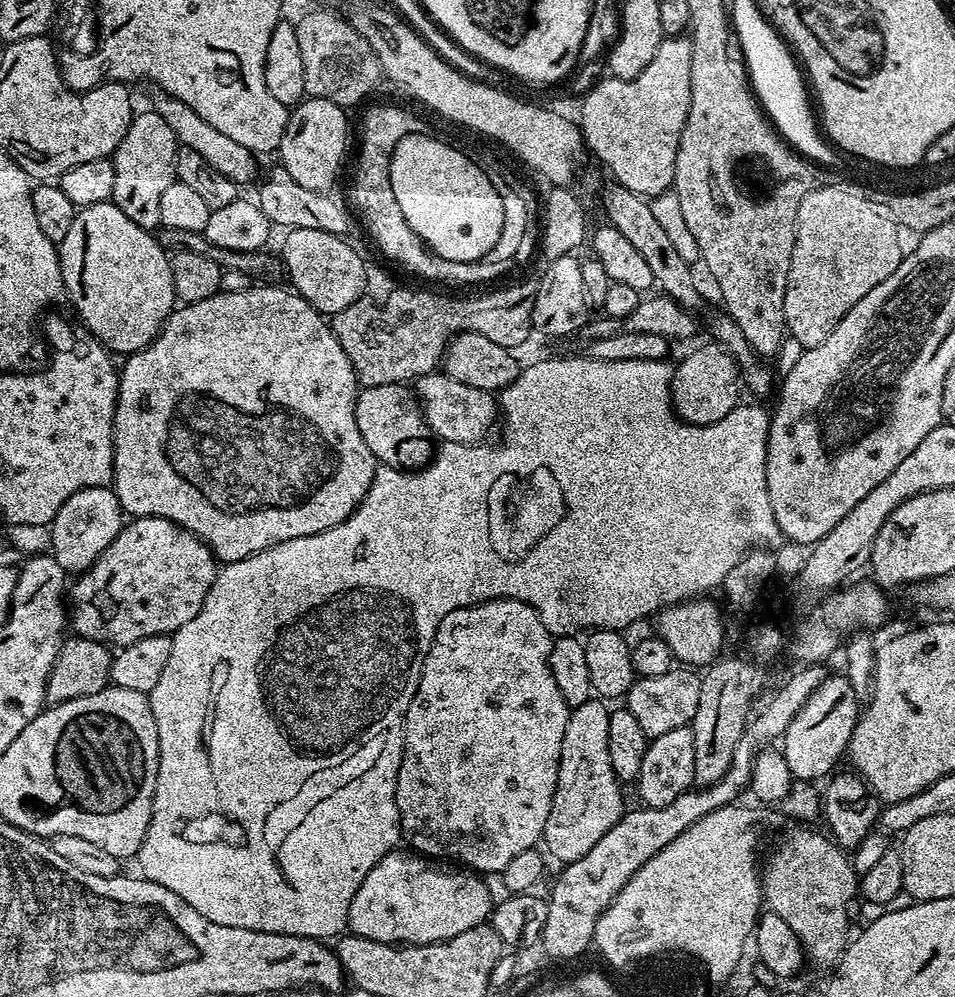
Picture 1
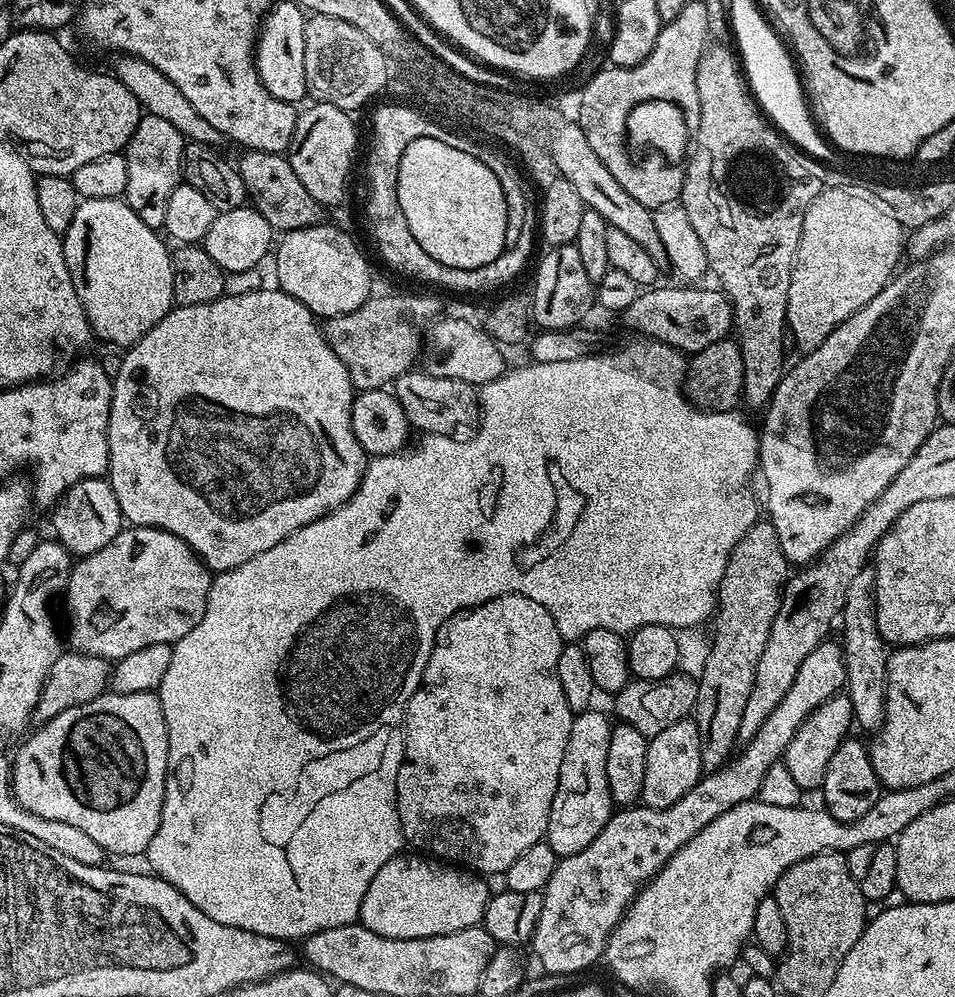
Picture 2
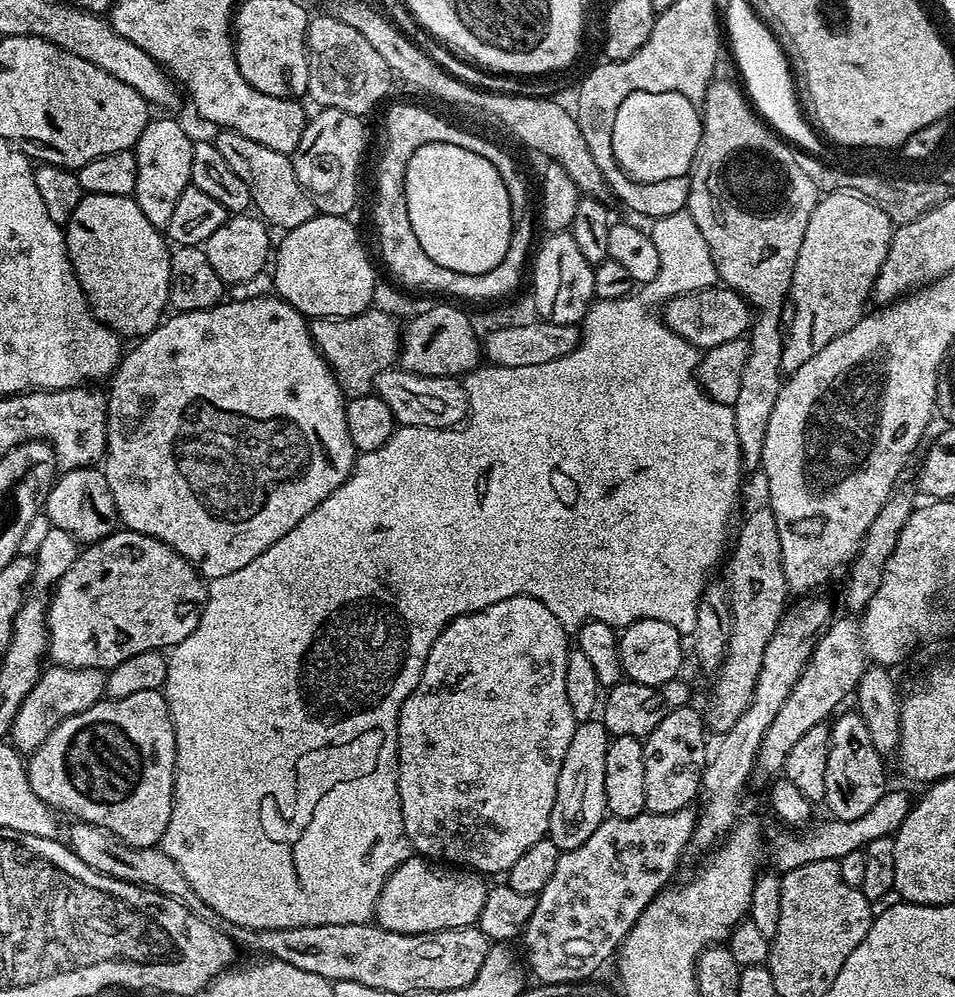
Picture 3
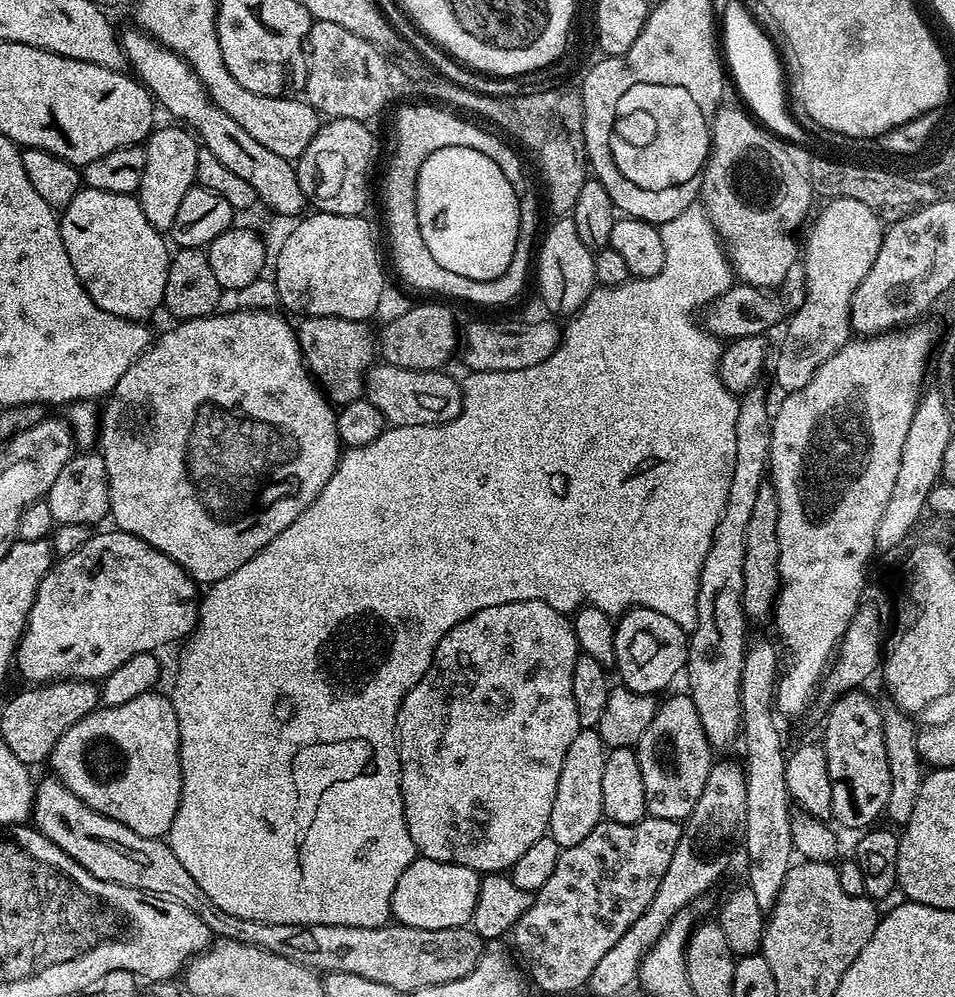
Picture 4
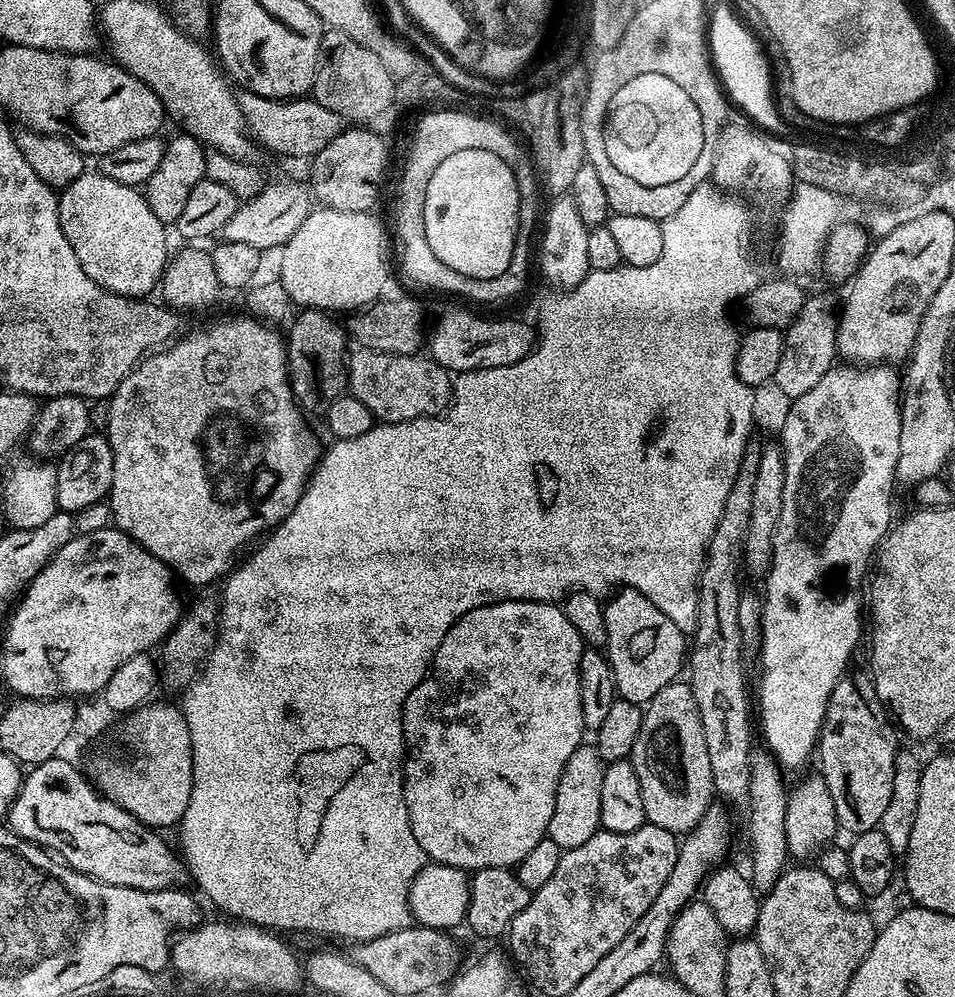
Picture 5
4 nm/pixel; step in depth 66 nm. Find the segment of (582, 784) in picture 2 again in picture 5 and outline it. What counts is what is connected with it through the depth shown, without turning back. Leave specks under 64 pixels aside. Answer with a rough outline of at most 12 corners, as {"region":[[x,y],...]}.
{"region":[[570,754],[547,839],[562,850],[601,831],[605,761]]}

